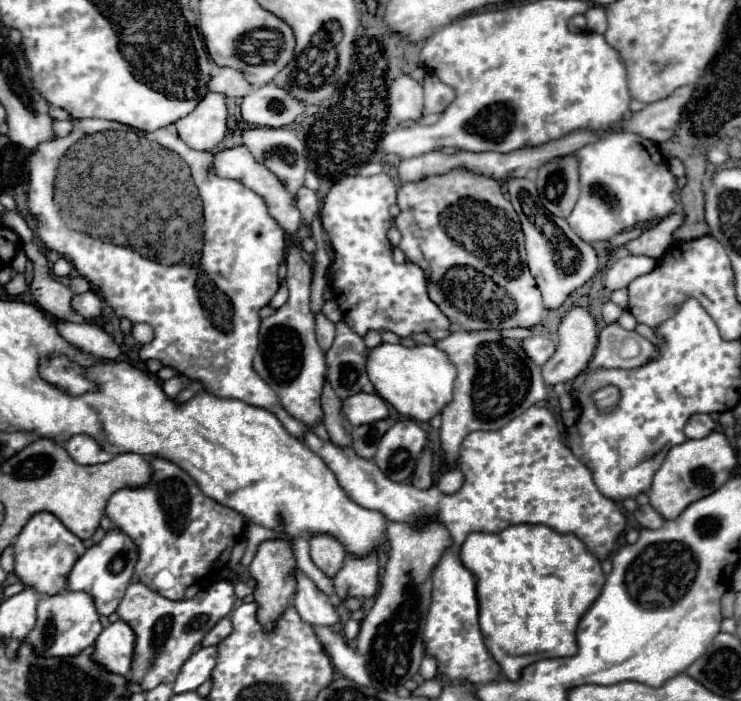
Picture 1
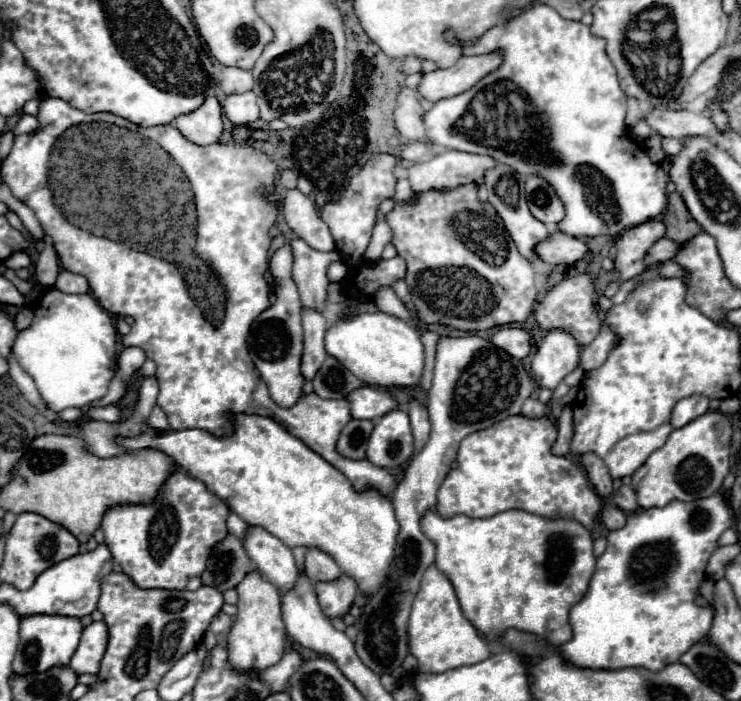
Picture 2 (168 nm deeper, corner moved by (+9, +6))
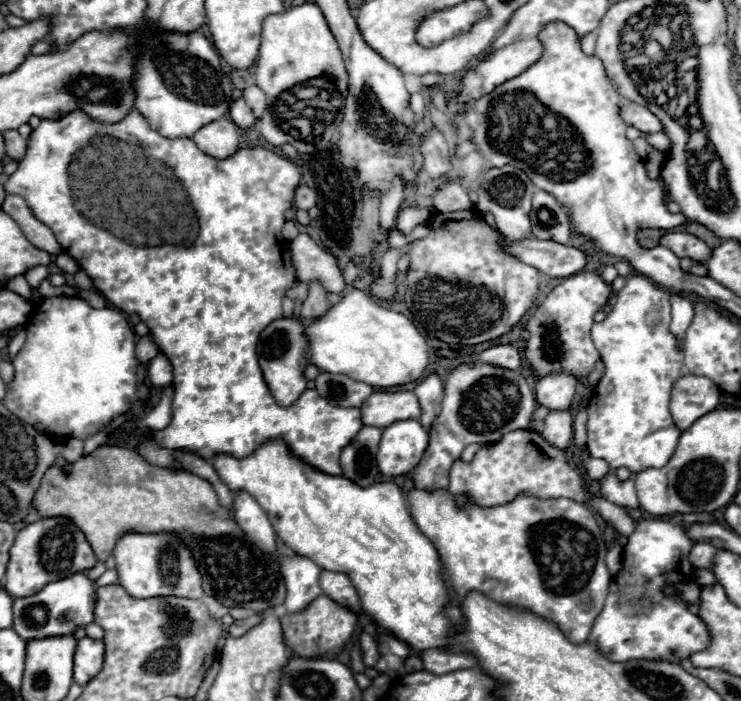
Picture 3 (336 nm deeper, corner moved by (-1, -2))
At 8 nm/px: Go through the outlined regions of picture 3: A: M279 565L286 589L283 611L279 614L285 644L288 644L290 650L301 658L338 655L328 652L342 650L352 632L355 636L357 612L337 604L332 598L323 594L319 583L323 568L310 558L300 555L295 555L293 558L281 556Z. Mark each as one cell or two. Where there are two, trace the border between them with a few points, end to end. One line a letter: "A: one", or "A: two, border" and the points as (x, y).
A: two, border (322, 593), (302, 611), (291, 613), (283, 611)

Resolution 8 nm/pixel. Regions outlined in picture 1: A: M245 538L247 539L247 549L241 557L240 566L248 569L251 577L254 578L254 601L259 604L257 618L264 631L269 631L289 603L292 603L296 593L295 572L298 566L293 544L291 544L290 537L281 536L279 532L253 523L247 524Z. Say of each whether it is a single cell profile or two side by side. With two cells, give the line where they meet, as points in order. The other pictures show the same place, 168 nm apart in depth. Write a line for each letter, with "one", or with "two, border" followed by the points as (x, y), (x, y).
A: two, border (280, 536), (265, 539), (256, 548), (248, 568)

